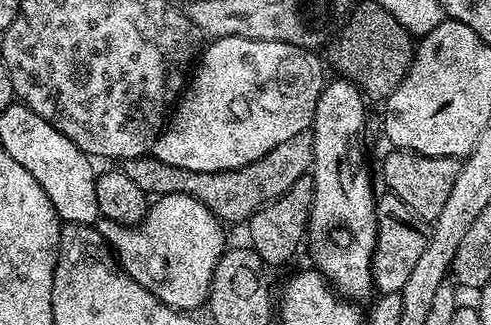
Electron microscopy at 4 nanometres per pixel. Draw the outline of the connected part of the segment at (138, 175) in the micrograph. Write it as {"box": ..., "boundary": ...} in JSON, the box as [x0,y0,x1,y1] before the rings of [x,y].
{"box":[120,130,314,225],"boundary":[[[307,130],[300,134],[292,134],[292,138],[288,138],[288,142],[280,142],[280,146],[276,146],[276,150],[268,150],[268,154],[264,154],[264,158],[260,158],[248,166],[227,172],[184,170],[184,166],[168,166],[168,162],[160,162],[153,154],[121,161],[120,171],[128,174],[128,178],[132,178],[132,182],[136,182],[136,186],[140,186],[140,190],[144,190],[147,197],[157,198],[168,194],[188,194],[192,198],[204,202],[204,206],[208,206],[208,210],[212,210],[214,216],[230,225],[238,224],[241,220],[242,223],[249,221],[250,217],[256,214],[256,210],[260,210],[268,202],[280,198],[280,194],[284,194],[284,190],[288,190],[288,186],[292,186],[292,182],[296,182],[296,178],[307,175],[313,167],[314,133]]]}

